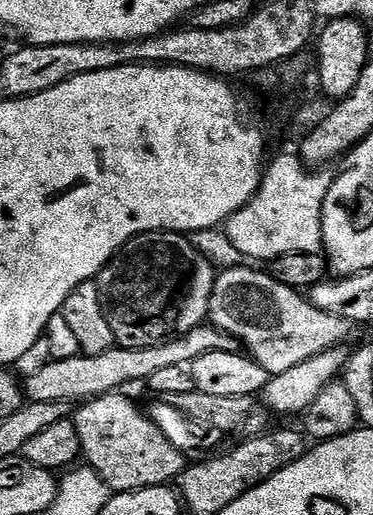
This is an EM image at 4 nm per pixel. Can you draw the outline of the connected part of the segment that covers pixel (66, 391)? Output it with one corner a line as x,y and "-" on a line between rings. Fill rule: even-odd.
201,325
190,329
190,333
172,339
169,343
159,343
153,347
139,347
130,349
119,345
112,347
106,353
97,355
78,354
69,359
53,359
38,373
27,376
23,380
25,396
31,402
54,401
55,403
67,403
69,405
83,405
91,399
97,399
102,395
119,392
123,383
143,384
154,373
170,366
188,367
198,357
206,353
241,353
242,348
238,340
230,337
230,333
222,333
222,329
211,325

